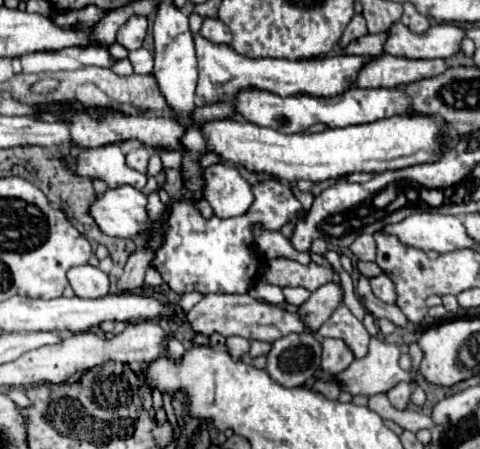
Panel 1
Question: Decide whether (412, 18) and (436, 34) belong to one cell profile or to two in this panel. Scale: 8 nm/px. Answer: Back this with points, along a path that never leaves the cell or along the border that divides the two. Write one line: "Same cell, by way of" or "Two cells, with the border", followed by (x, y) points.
Two cells, with the border (400, 21), (403, 22), (407, 27), (409, 27), (409, 29), (411, 29), (411, 31), (414, 31), (415, 33), (424, 33), (430, 27), (431, 23)

